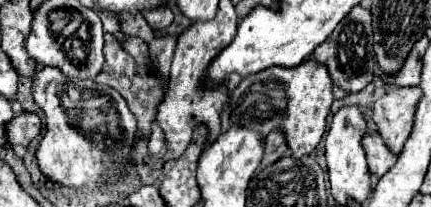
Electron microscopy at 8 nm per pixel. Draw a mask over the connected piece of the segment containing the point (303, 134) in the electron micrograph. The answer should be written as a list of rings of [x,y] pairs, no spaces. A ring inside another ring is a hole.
[[[313,59],[303,61],[297,67],[269,67],[261,73],[245,77],[231,93],[231,123],[253,129],[263,137],[273,129],[285,133],[287,147],[293,151],[293,157],[299,159],[309,155],[321,141],[325,133],[325,119],[333,103],[333,81],[325,69]]]

